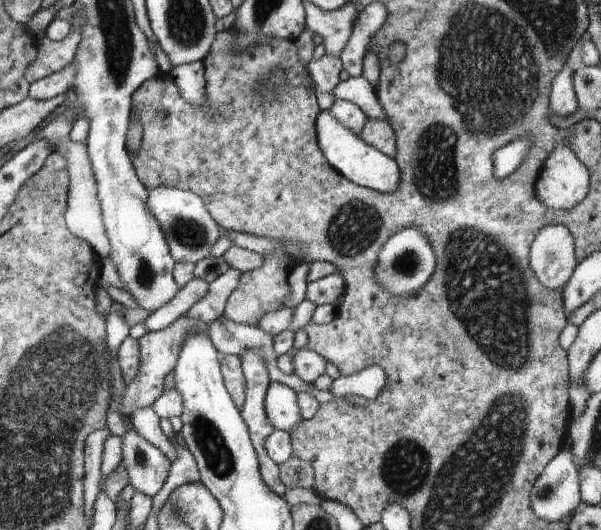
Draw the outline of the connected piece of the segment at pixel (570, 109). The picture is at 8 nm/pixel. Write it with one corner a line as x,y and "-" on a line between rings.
565,66
552,81
548,111
553,111
559,117
569,117
578,108
578,101
573,91
573,73
574,71

